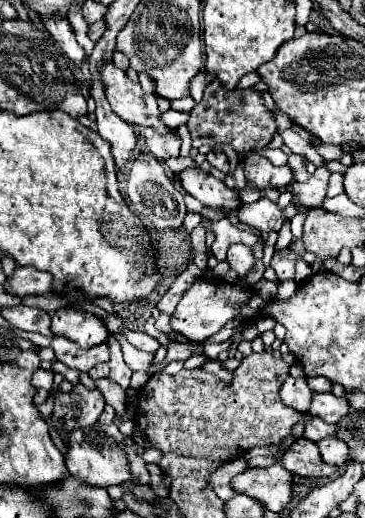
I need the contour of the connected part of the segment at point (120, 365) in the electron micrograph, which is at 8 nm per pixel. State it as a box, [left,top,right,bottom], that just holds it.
[109,338,131,390]

